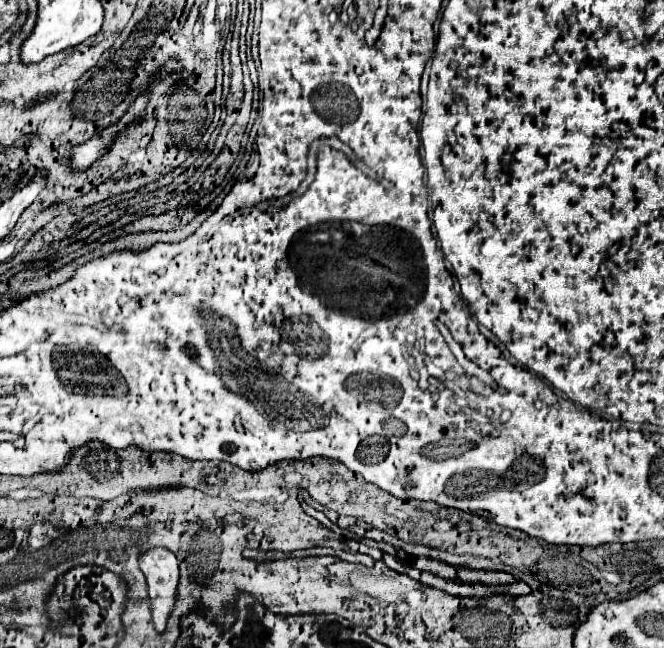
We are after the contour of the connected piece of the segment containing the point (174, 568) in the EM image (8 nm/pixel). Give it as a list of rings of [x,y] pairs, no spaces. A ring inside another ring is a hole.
[[[153,547],[139,557],[139,567],[147,577],[153,625],[157,631],[165,631],[167,617],[175,605],[175,593],[179,583],[177,557],[165,547]]]

